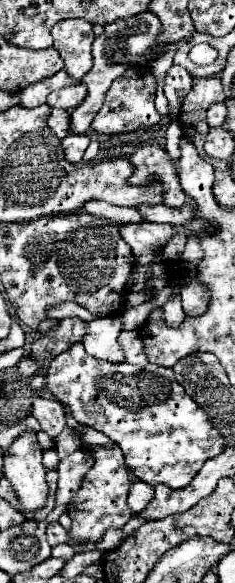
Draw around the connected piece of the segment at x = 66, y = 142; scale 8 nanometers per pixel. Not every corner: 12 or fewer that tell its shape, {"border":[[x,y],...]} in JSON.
{"border":[[90,134],[74,136],[64,140],[66,160],[76,164],[82,160],[90,144]]}

